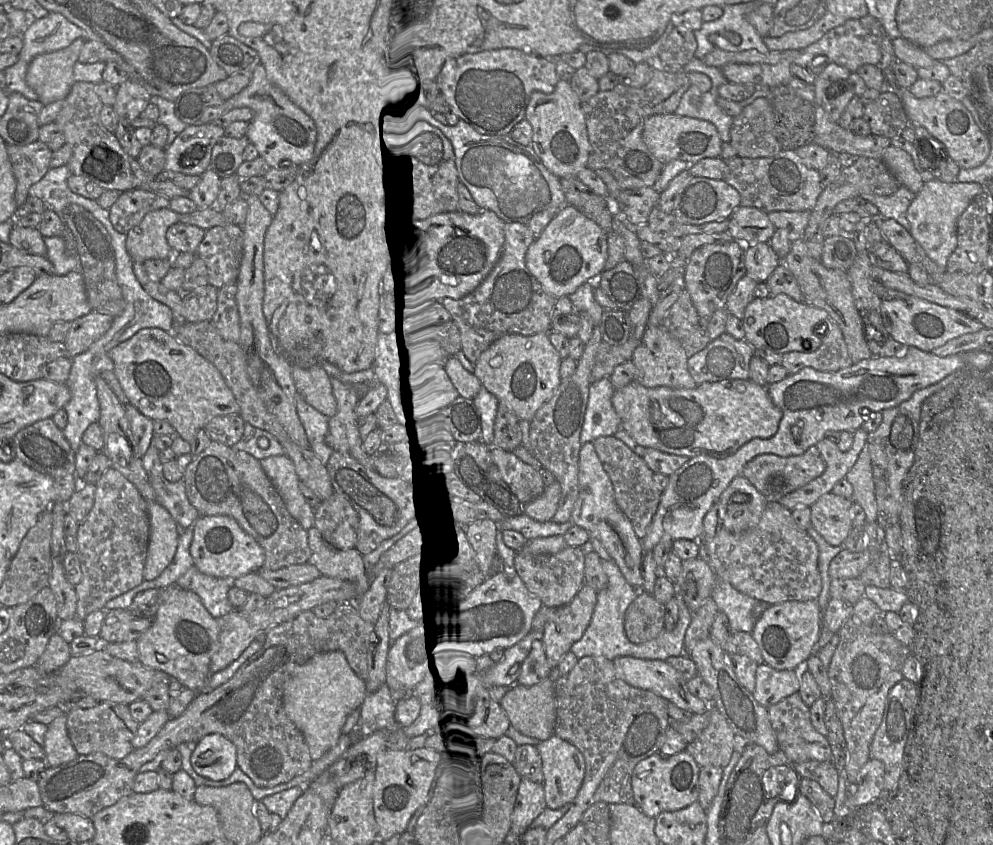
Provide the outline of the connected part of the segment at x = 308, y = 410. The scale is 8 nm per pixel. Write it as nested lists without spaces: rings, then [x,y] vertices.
[[[298,392],[296,408],[304,426],[310,448],[321,459],[322,463],[326,465],[334,451],[325,440],[329,429],[329,417],[308,404]]]

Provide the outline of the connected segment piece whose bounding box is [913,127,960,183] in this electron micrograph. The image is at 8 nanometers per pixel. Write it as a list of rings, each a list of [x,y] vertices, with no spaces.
[[[913,127],[915,141],[913,142],[921,165],[934,171],[937,179],[946,182],[958,182],[960,167],[949,157],[944,146],[938,142],[925,128]]]

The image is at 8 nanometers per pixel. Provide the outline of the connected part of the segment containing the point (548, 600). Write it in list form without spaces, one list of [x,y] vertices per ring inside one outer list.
[[[567,546],[555,554],[532,555],[527,552],[516,551],[514,566],[517,575],[524,583],[527,590],[532,595],[537,596],[545,607],[558,608],[568,604],[585,584],[585,553],[579,547]]]

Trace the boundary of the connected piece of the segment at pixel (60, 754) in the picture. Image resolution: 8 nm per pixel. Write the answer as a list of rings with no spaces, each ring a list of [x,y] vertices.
[[[65,713],[48,725],[43,745],[45,761],[48,766],[59,766],[78,756],[69,737],[66,724],[67,714]]]

